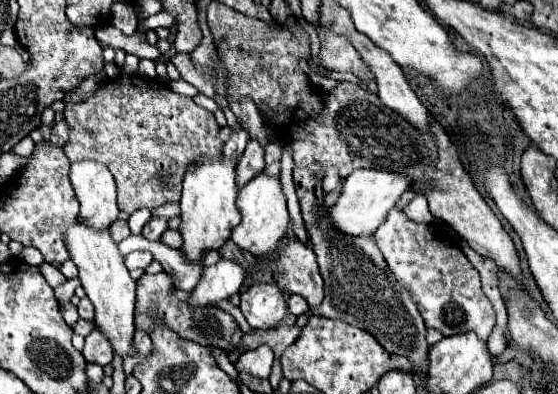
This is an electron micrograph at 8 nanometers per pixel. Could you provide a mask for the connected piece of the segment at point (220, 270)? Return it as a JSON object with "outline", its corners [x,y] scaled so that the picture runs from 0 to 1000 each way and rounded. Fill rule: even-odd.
{"outline":[[[398,655],[387,665],[387,675],[366,680],[362,716],[348,731],[344,756],[337,766],[344,777],[387,772],[391,761],[412,756],[416,746],[430,741],[437,706],[441,706],[441,690],[423,660]]]}

